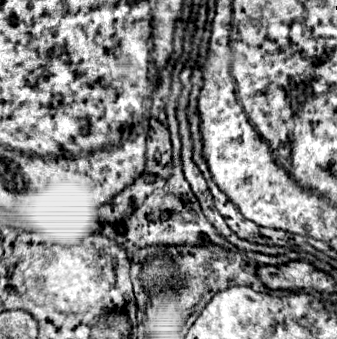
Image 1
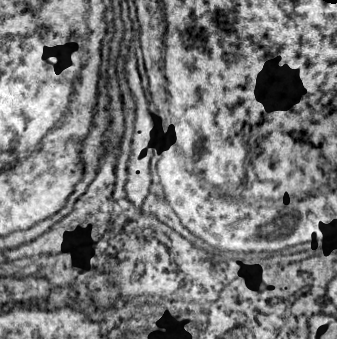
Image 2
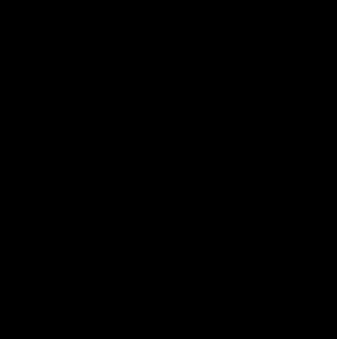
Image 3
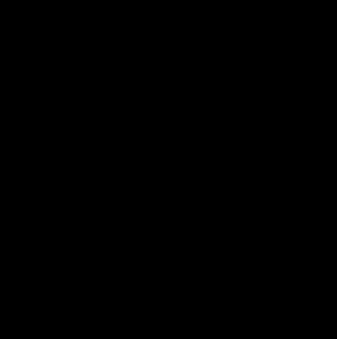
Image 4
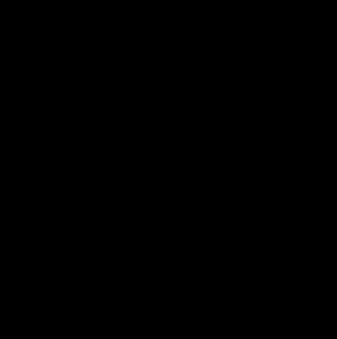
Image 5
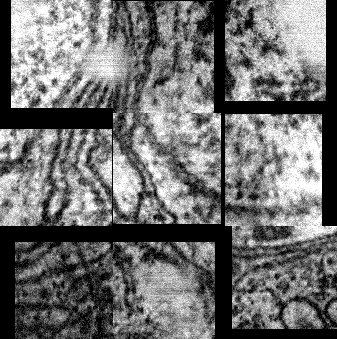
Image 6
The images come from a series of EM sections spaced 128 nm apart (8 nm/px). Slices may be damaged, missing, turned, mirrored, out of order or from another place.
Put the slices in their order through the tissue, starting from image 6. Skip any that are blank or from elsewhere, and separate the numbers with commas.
6, 2, 1

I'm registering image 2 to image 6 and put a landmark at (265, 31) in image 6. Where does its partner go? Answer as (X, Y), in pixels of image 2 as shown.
(279, 50)

